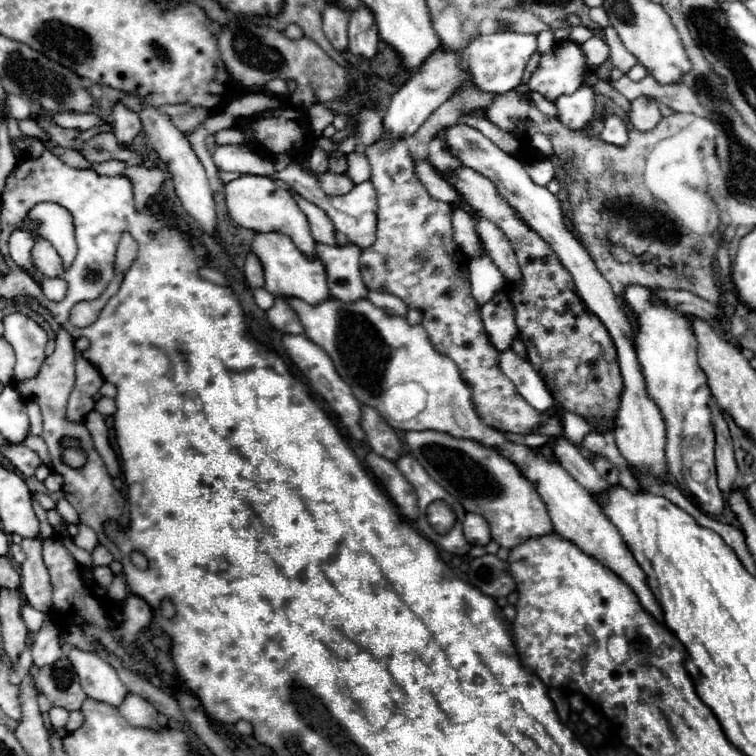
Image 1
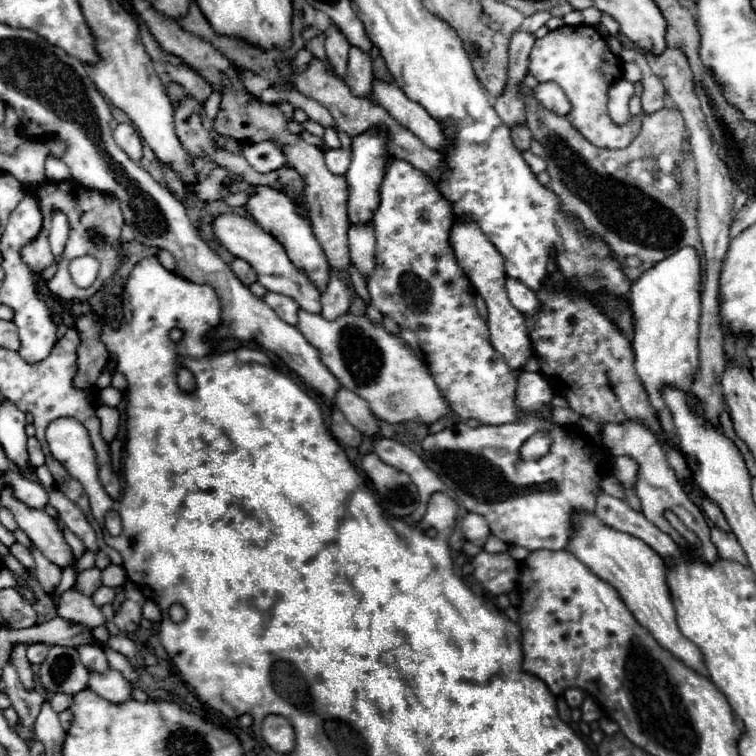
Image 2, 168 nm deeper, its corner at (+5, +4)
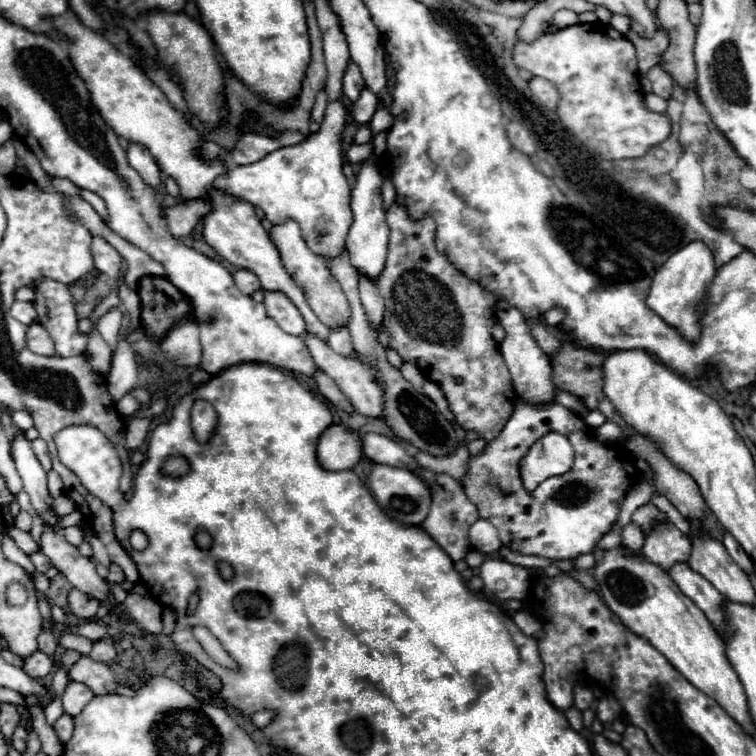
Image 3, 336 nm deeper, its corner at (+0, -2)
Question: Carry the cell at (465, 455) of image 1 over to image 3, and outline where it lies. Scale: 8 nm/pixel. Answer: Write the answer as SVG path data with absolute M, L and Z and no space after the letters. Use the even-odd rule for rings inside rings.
M518 398L514 404L514 412L510 416L510 420L506 422L506 426L502 428L502 432L490 440L484 450L476 456L470 456L468 460L468 472L460 478L460 486L464 488L468 500L478 508L480 518L490 520L504 546L522 552L522 554L534 554L534 556L542 556L542 558L576 558L580 554L592 552L596 542L610 532L610 524L614 524L614 520L618 520L620 514L620 504L624 502L626 492L632 488L636 480L636 466L634 466L634 456L630 456L630 452L622 450L622 448L608 448L602 442L596 442L594 438L590 438L590 432L584 424L584 420L580 416L576 416L572 410L564 408L558 402L544 402L544 404L530 404L524 398ZM546 432L560 432L564 436L568 436L570 444L574 446L574 464L568 470L568 474L562 476L550 476L544 482L540 482L536 486L536 490L528 492L522 484L522 480L518 478L518 460L528 452L528 448Z

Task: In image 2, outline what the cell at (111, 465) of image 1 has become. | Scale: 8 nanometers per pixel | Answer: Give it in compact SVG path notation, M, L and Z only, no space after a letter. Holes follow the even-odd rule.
M99 406L97 408L97 416L101 420L101 434L107 442L111 442L117 432L119 432L119 422L121 422L121 414L117 408L111 406Z

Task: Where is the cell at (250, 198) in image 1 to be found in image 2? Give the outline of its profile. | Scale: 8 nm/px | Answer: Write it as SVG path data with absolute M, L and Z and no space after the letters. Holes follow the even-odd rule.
M259 186L255 194L249 196L245 208L265 232L273 234L283 244L287 256L293 260L293 266L297 266L297 270L301 270L313 282L313 286L317 286L317 290L325 290L325 282L329 282L329 262L321 250L321 244L311 232L311 224L297 214L295 204L283 192L277 192L271 186Z

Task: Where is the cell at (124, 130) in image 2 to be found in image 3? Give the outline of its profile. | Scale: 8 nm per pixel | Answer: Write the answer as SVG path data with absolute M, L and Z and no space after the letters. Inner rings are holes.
M130 142L126 152L128 152L130 166L142 176L142 180L146 180L146 184L150 184L152 188L158 188L158 184L160 184L160 166L154 160L154 156L150 154L150 150L142 144Z

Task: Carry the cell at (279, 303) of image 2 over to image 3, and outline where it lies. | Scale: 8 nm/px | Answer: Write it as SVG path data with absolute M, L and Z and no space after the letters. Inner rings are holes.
M266 292L264 304L266 304L268 316L272 316L284 332L300 336L306 330L300 310L282 292Z

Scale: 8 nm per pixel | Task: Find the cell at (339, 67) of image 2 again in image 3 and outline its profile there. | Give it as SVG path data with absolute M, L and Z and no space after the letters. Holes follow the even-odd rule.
M354 60L348 62L346 70L344 70L344 78L342 78L342 92L348 100L356 100L358 98L358 92L364 88L362 84L362 74L360 74L360 68Z

